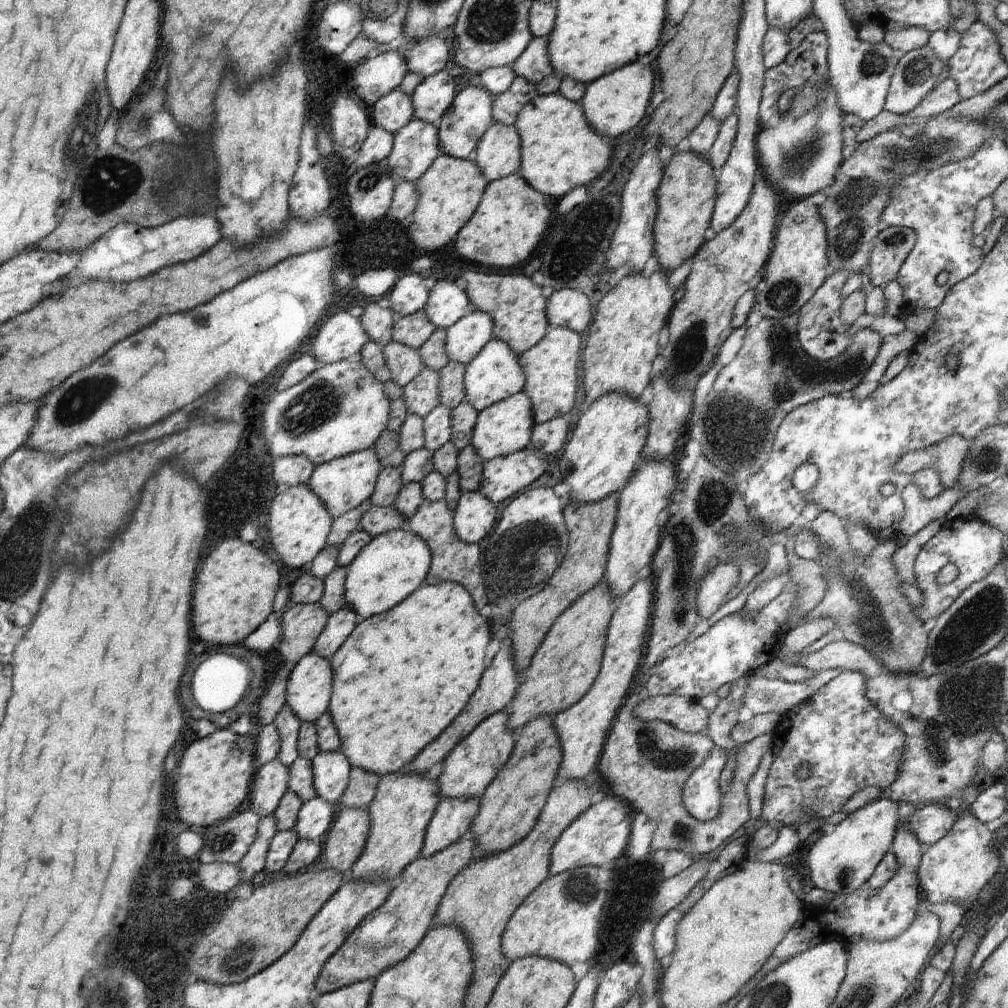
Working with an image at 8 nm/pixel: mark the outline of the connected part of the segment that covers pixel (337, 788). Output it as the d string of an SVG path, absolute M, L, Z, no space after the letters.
M318 753L312 760L313 783L317 796L331 805L339 802L352 770L344 753Z

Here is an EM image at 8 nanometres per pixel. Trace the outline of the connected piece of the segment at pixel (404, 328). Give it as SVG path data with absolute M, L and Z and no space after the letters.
M423 310L418 311L396 318L392 329L392 341L417 349L436 329L436 326L428 320L426 313Z

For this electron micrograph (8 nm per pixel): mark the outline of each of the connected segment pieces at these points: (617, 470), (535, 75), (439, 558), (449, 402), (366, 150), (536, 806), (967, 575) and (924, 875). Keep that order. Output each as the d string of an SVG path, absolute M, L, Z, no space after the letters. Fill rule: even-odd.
M608 393L594 401L580 416L558 462L560 482L569 486L565 501L598 502L612 493L620 492L628 484L630 476L642 462L641 452L647 440L650 420L647 406L638 400L623 394Z
M534 37L524 52L510 65L517 77L537 85L547 76L556 75L551 68L547 53L547 37Z
M424 499L418 510L408 518L407 529L423 538L431 552L432 560L425 578L425 584L437 585L446 581L461 584L474 598L476 610L480 610L480 608L484 608L488 604L488 598L486 598L488 590L483 583L480 548L478 544L467 543L458 538L453 525L454 513L455 511L449 508L444 499L441 501Z
M449 361L444 368L439 370L439 399L442 405L450 410L465 400L463 385L466 365L464 363Z
M372 124L367 137L363 140L363 146L354 158L354 162L350 163L346 174L352 176L362 167L384 161L391 153L393 140L393 134Z
M536 717L518 730L516 736L514 750L511 752L510 758L498 771L498 774L486 788L486 792L480 798L478 812L470 825L469 830L472 832L475 842L472 860L485 859L487 856L507 851L523 838L526 838L534 828L542 807L545 805L550 791L554 788L554 780L557 777L562 755L559 738L553 729L552 717Z
M972 516L956 518L954 520L944 520L941 529L930 540L922 545L921 550L915 558L914 574L918 588L922 591L925 604L919 609L915 607L918 616L925 622L930 618L938 618L949 606L968 588L973 582L982 580L1005 556L1003 540L1005 534L998 528L988 523L982 522L979 518ZM950 564L957 568L956 578L947 585L940 585L937 582L939 574L945 572L945 568Z
M972 813L958 818L944 838L924 850L917 870L922 897L932 905L952 901L968 907L977 900L982 887L997 873L1000 859L993 842L994 833Z

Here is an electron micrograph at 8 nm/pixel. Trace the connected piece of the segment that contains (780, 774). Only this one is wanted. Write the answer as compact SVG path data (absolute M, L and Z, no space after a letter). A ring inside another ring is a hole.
M845 670L838 674L836 678L830 679L825 685L822 685L813 695L811 695L804 702L798 704L798 706L792 707L790 712L783 717L783 720L779 722L776 730L773 732L773 761L769 768L769 773L765 782L765 801L763 802L761 817L767 820L769 824L779 823L779 826L793 827L801 819L806 819L807 815L815 815L816 817L826 817L831 814L840 813L842 806L850 800L851 796L854 796L856 792L866 788L866 786L878 786L878 788L885 789L890 786L895 778L898 778L898 765L901 763L903 757L903 750L905 748L905 734L890 720L884 716L884 713L873 703L866 698L865 695L865 682L866 679L862 673L856 673L855 671ZM801 764L809 764L812 769L812 776L807 780L802 780L796 777L796 769Z

